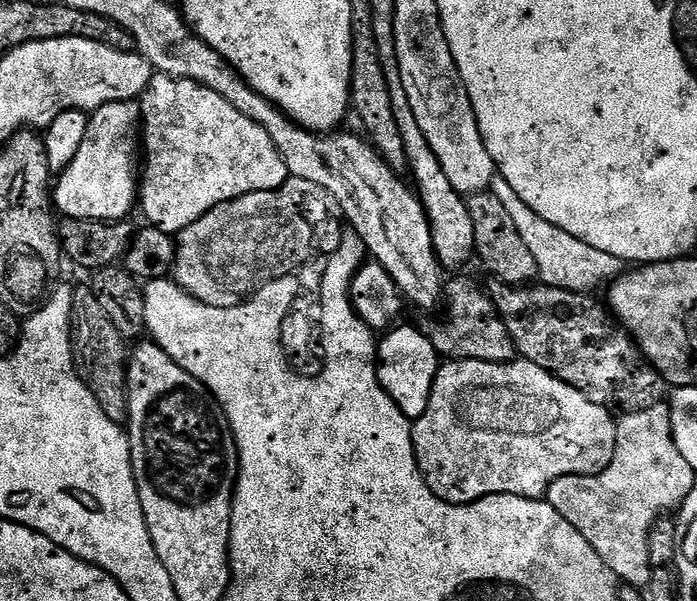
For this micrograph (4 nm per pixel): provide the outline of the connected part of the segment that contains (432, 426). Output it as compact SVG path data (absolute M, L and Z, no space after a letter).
M513 358L507 364L495 364L481 360L448 360L437 367L434 386L430 390L430 402L426 406L426 414L419 416L413 423L412 441L416 447L416 465L420 467L424 480L439 500L444 500L448 504L469 504L475 500L498 494L521 496L527 500L543 500L548 495L548 488L558 478L597 476L602 470L606 470L606 466L610 466L616 445L616 421L617 417L607 408L590 402L586 394L574 390L574 386L562 382L557 376L551 376L549 372L542 370L542 366L534 366L534 362L529 360Z

